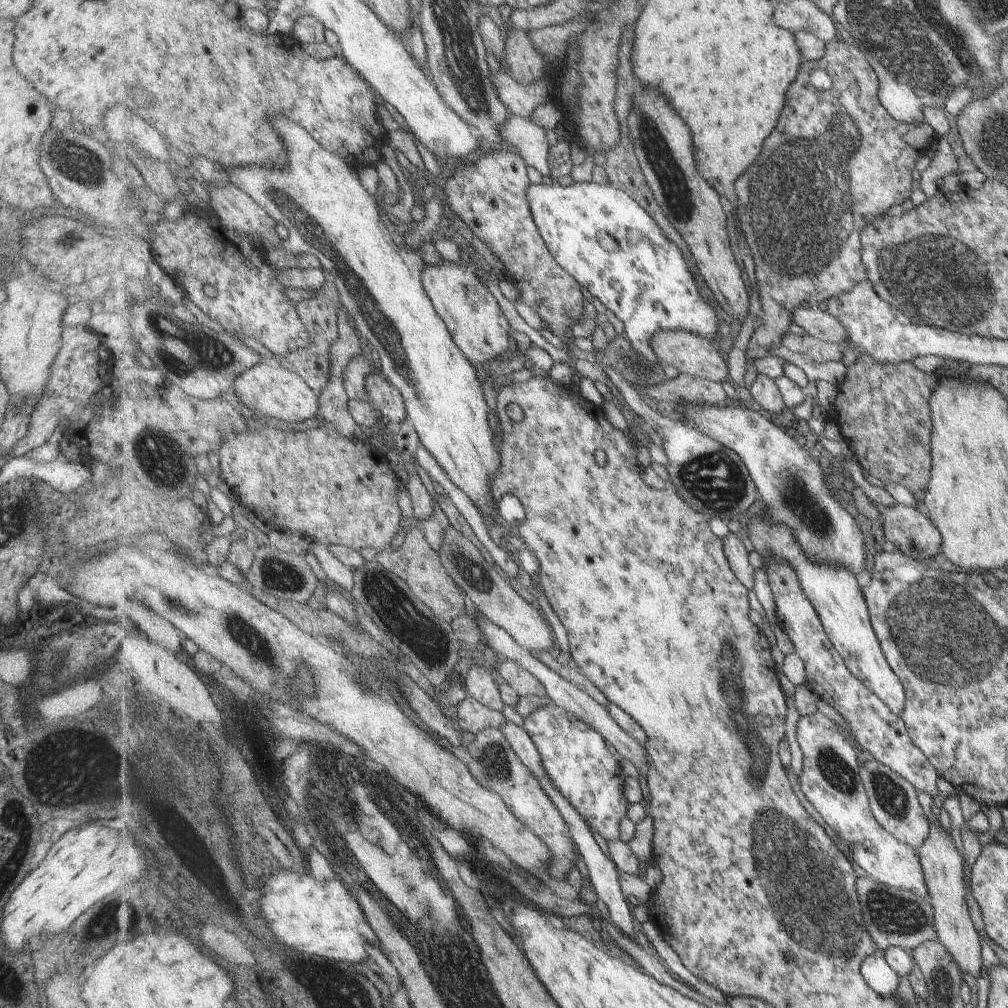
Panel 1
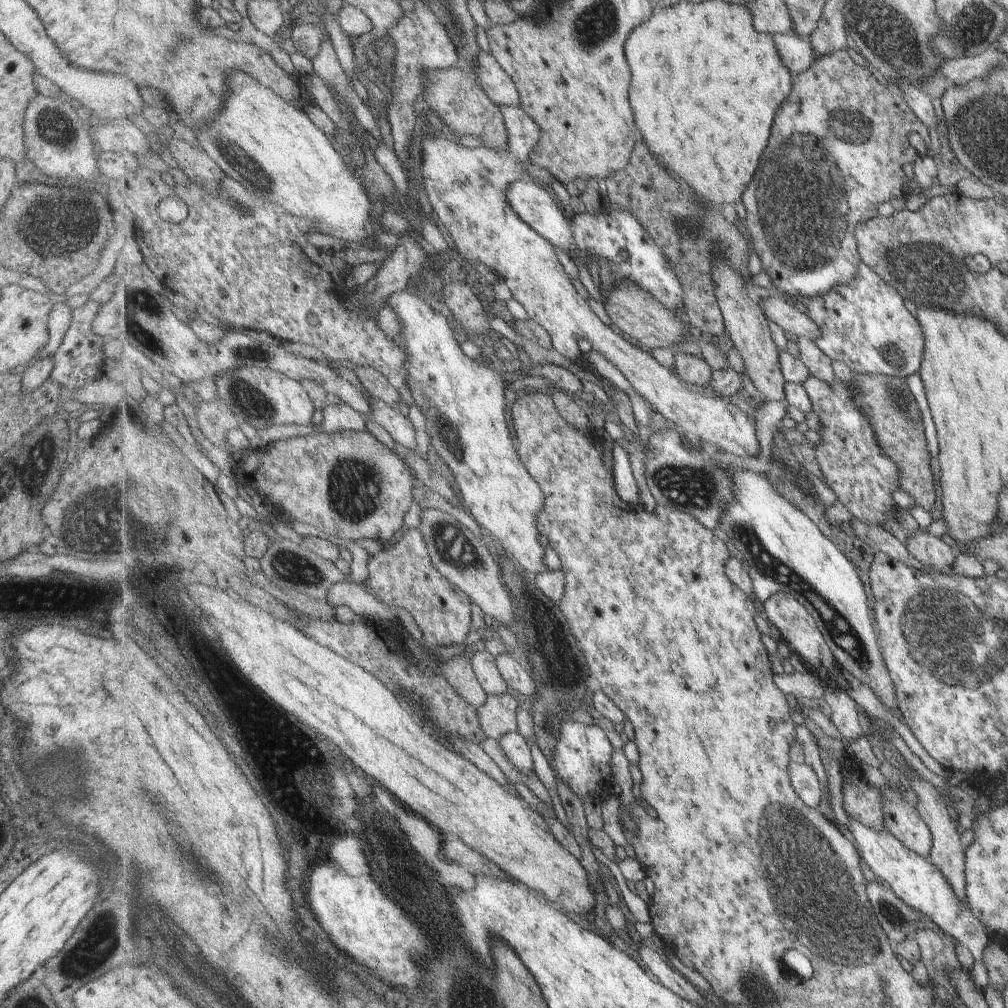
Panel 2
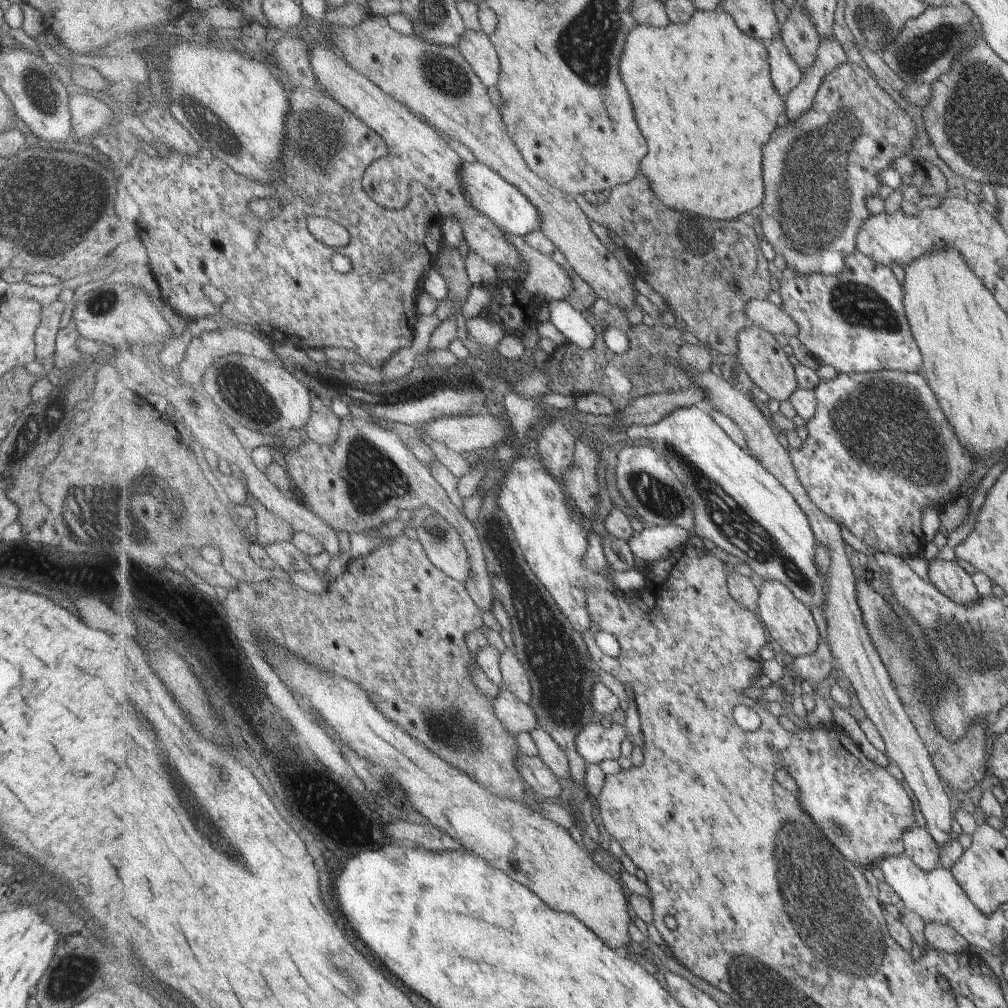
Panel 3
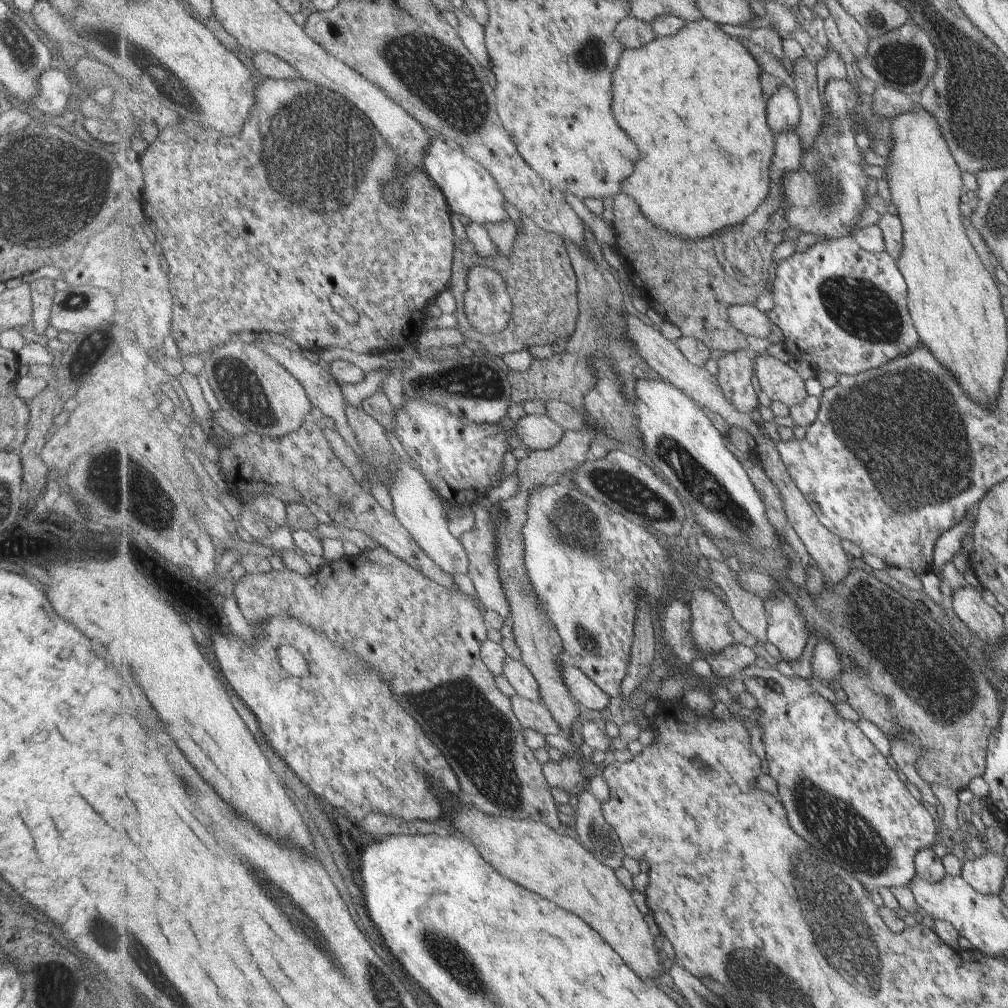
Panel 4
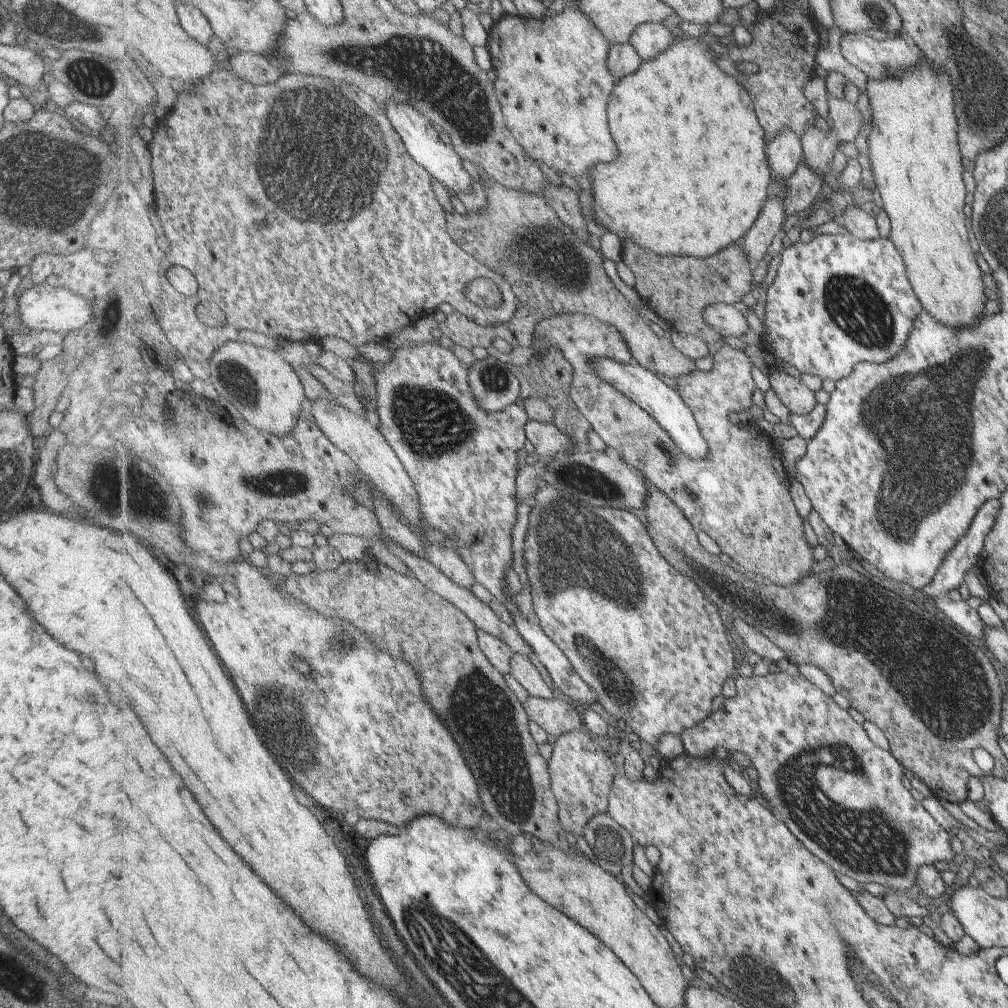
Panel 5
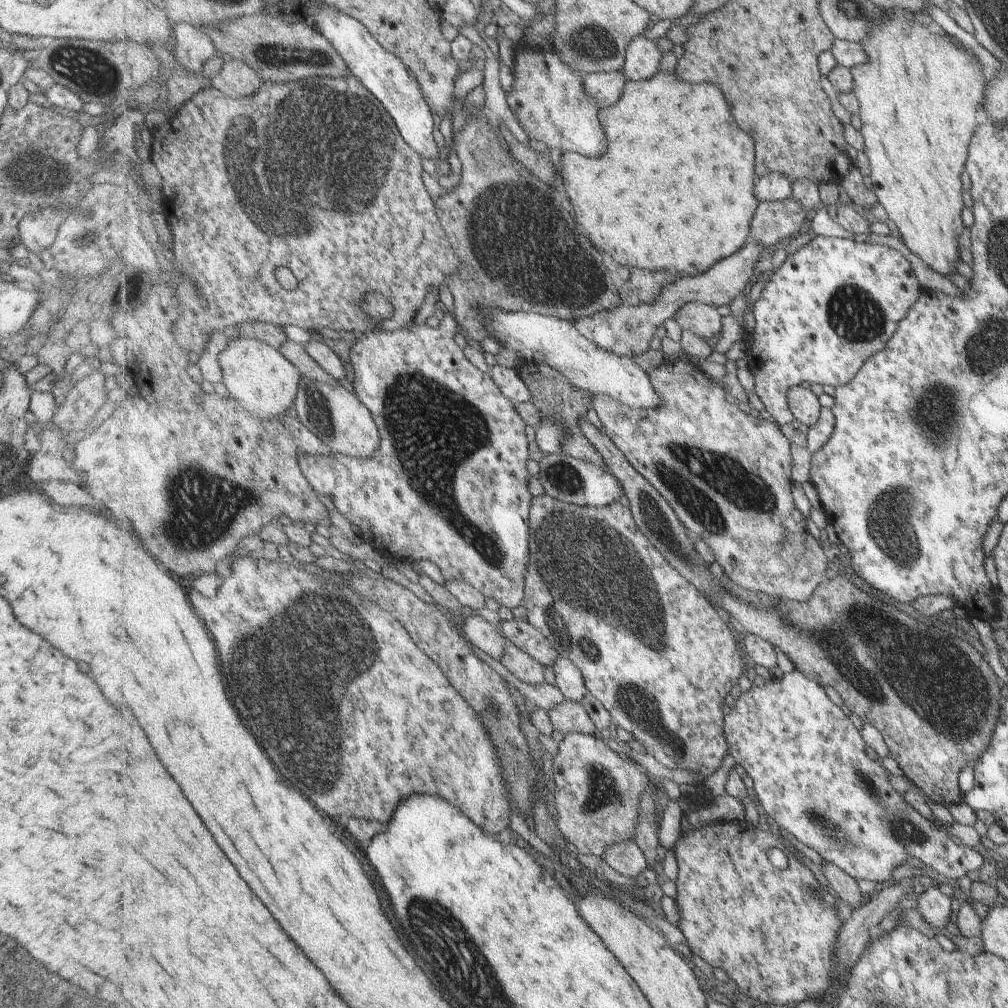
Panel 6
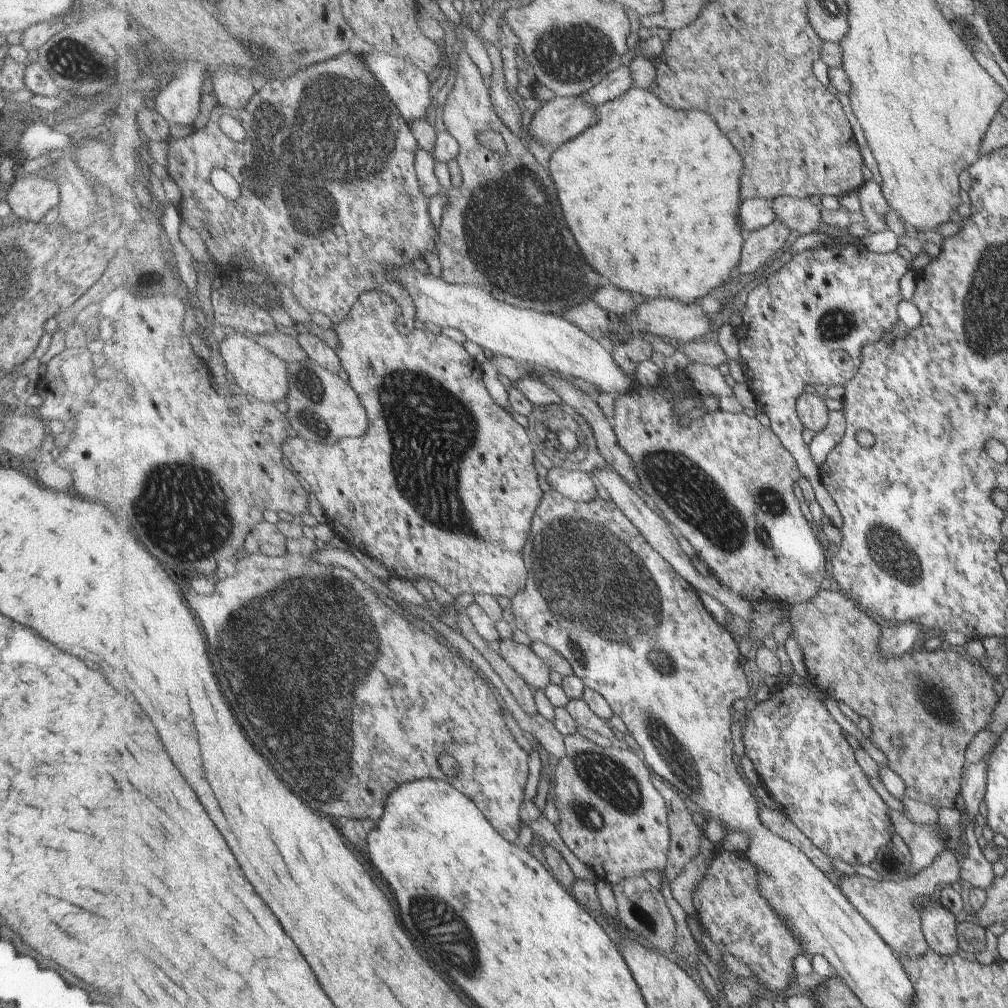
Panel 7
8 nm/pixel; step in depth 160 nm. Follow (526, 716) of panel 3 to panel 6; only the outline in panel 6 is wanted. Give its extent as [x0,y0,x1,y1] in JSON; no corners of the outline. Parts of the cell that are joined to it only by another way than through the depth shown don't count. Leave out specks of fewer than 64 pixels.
[548,700,599,734]

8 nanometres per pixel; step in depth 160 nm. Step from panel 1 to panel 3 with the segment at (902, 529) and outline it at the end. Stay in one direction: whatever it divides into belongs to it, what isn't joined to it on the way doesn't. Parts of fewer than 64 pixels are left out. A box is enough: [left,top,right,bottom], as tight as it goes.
[926,551,980,607]

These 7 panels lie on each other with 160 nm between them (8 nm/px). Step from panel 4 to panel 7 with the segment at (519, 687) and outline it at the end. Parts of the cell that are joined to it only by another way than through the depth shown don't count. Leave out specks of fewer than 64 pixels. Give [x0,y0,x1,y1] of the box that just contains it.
[500,638,551,691]

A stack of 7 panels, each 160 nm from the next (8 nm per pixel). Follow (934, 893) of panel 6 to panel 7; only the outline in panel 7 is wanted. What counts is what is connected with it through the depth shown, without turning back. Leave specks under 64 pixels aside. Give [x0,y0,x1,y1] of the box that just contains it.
[919,900,956,957]

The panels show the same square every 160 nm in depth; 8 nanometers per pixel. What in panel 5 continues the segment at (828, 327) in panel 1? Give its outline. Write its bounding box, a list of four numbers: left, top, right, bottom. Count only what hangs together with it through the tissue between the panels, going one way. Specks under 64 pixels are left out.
[704,303,749,336]

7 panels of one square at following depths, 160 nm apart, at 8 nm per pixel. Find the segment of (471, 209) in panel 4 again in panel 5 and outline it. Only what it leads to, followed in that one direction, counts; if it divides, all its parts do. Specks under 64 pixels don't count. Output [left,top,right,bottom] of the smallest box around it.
[385,101,471,192]

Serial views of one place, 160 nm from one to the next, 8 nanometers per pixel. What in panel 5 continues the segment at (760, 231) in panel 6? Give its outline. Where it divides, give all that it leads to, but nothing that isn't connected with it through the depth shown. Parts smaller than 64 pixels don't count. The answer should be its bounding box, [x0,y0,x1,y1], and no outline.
[784,161,824,218]

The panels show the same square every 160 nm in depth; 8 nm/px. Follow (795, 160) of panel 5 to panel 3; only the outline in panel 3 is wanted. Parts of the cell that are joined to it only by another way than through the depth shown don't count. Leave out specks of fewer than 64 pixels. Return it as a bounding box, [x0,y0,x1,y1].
[767,37,801,100]

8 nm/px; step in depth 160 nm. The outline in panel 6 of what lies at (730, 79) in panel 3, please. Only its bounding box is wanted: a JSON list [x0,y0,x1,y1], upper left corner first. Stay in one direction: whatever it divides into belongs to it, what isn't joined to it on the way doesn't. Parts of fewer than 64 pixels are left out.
[560,72,759,278]

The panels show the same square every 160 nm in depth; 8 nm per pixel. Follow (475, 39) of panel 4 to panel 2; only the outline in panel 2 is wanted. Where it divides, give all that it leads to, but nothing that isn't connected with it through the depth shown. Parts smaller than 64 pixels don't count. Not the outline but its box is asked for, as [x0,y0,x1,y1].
[476,50,520,104]

